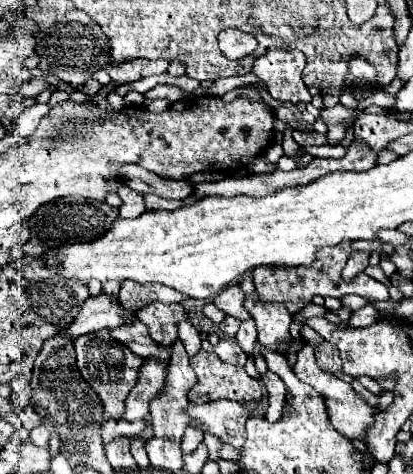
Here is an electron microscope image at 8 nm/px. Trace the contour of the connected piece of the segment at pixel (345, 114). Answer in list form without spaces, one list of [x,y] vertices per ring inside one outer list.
[[[341,103],[335,105],[333,109],[321,109],[321,117],[329,127],[327,145],[337,145],[345,137],[347,129],[355,123],[355,119],[359,115],[363,115],[361,109],[349,109],[349,107],[341,105]]]

